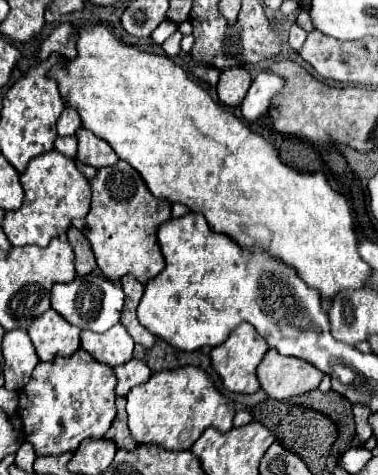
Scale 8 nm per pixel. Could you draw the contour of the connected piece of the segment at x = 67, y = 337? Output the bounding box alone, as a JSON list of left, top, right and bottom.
[29,310,79,362]

